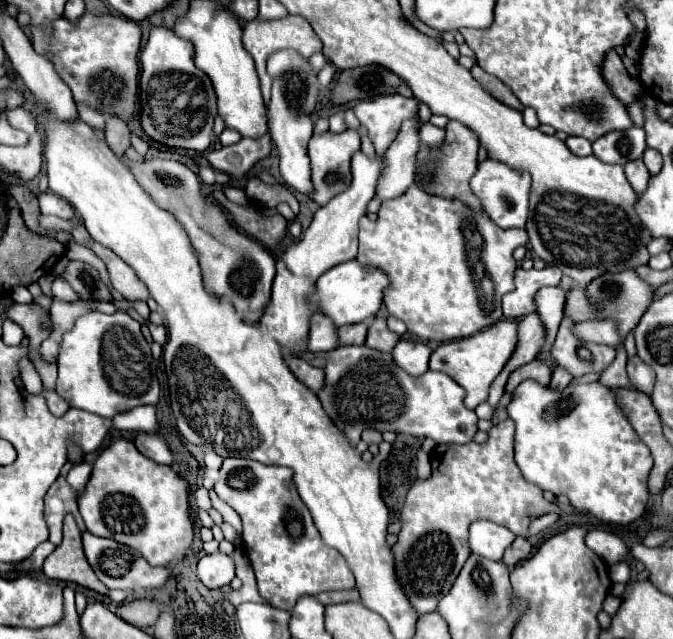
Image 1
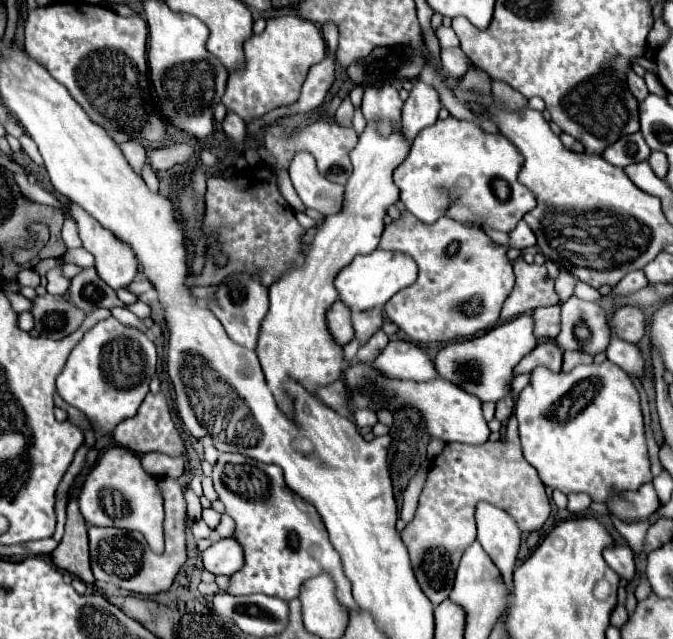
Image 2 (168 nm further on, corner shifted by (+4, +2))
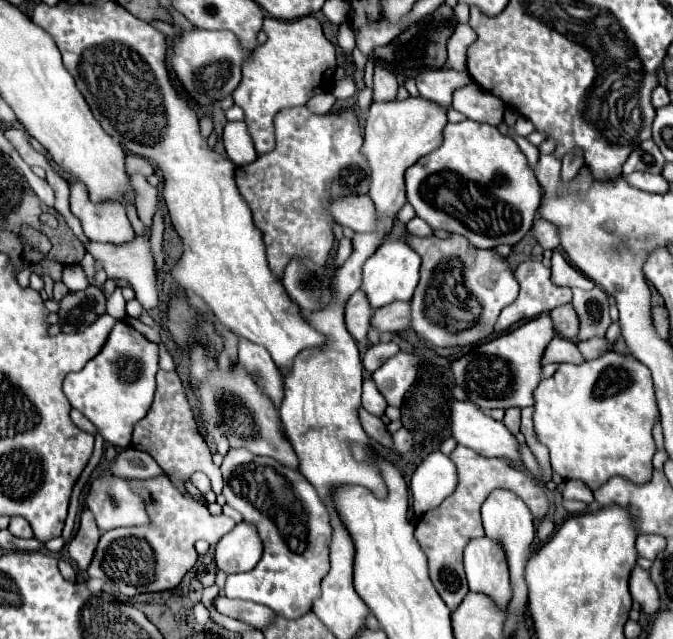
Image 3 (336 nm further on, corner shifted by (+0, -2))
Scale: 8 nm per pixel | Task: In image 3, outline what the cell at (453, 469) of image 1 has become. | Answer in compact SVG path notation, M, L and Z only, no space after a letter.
M527 407L521 413L523 413L521 433L525 435L531 451L535 453L537 461L541 463L541 467L545 471L543 481L535 481L533 477L523 475L521 469L511 467L505 459L487 459L487 457L481 457L479 453L473 453L473 449L469 449L469 447L457 445L457 449L451 453L451 459L455 461L457 471L459 471L459 485L457 485L455 493L451 497L447 497L437 509L427 511L421 517L421 521L417 523L415 537L417 537L423 553L427 555L431 581L449 609L457 609L459 603L463 601L463 597L469 593L469 585L467 585L465 571L463 571L463 547L471 539L483 535L481 505L489 497L489 493L495 489L509 489L509 491L517 493L529 505L533 517L537 517L537 519L541 519L549 509L549 503L547 503L547 497L543 491L543 485L551 479L551 475L549 475L549 449L545 449L545 445L541 445L537 441L537 435L533 429L533 407Z

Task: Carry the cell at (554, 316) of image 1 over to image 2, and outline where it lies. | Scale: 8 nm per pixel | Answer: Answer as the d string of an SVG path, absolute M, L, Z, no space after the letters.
M561 271L561 275L555 281L555 289L559 295L559 305L563 305L569 295L573 295L573 287L575 287L575 277L569 271Z

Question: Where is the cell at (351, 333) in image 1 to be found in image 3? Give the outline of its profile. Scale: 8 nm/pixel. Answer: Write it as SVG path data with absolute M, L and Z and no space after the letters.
M391 303L385 307L375 309L373 313L373 327L389 333L407 331L409 325L409 303Z

